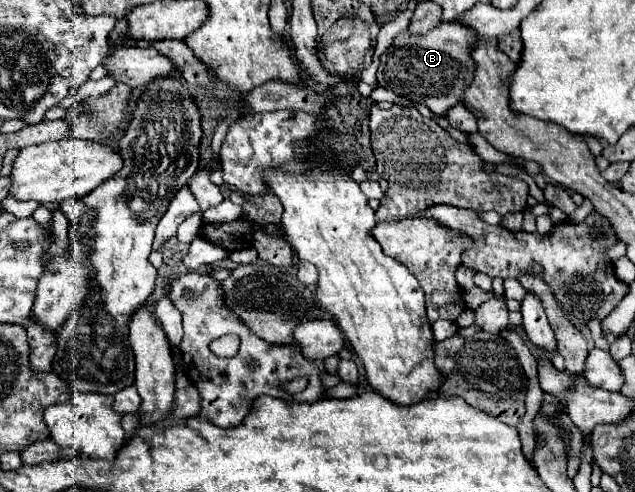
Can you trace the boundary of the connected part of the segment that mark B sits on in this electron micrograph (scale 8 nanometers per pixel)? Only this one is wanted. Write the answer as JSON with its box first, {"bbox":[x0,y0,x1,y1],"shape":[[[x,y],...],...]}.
{"bbox":[377,22,477,116],"shape":[[[441,22],[429,34],[419,36],[401,32],[391,42],[391,50],[397,50],[397,54],[379,56],[377,82],[395,94],[403,94],[425,104],[433,114],[445,116],[451,106],[459,104],[463,90],[473,80],[475,64],[473,58],[469,58],[469,48],[475,38],[477,34],[459,22]]]}

